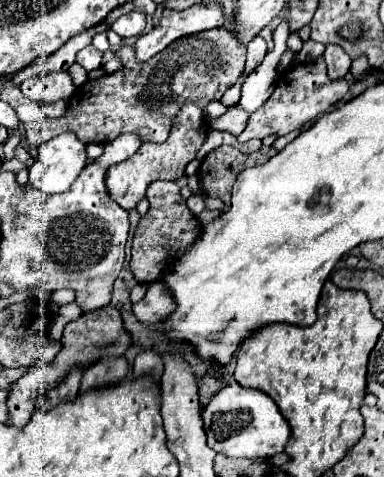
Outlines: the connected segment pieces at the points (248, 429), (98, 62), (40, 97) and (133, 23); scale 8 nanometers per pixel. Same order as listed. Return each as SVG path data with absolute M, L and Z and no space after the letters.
M230 382L222 388L210 404L202 410L204 430L212 450L230 458L270 458L284 452L292 430L278 406L262 390L244 388L238 382Z
M90 44L90 46L86 46L84 50L78 52L76 62L82 64L88 72L90 72L90 70L96 70L96 68L102 66L102 52L98 52L98 50Z
M68 70L44 74L44 76L32 76L24 80L20 88L24 96L40 104L54 104L58 100L68 100L76 90Z
M142 12L124 14L112 24L112 30L122 38L140 36L144 32L144 28L146 28L146 14L142 14Z

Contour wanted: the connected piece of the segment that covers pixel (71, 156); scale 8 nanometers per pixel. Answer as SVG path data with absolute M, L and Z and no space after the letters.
M64 132L38 147L38 156L30 168L30 182L38 190L46 194L56 194L56 192L66 192L74 180L78 178L80 170L86 166L86 146L76 138L72 132Z

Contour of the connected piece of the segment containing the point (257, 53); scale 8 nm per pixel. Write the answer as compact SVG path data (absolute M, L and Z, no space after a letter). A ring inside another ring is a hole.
M259 35L248 43L248 60L246 60L246 72L242 78L252 74L264 60L267 54L266 42Z

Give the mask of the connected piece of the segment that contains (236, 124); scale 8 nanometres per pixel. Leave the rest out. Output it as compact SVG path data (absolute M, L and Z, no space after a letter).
M232 106L232 108L228 108L228 112L226 112L224 116L214 118L214 120L210 120L208 124L210 124L212 130L224 130L224 132L230 132L230 134L238 136L238 134L244 130L244 126L246 126L248 116L250 116L250 114L244 112L242 108Z

